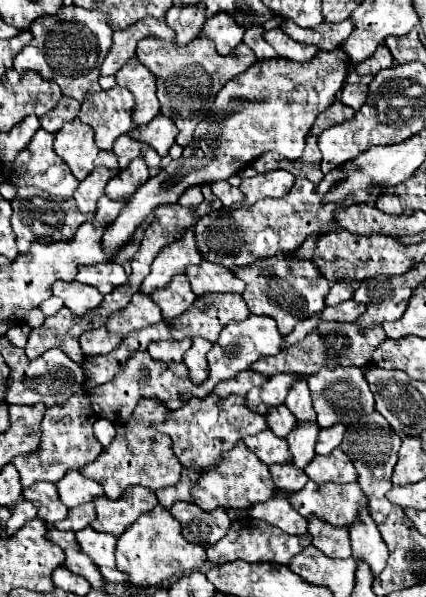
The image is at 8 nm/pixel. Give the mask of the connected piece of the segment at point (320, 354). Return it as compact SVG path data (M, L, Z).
M319 323L317 329L313 329L303 341L283 349L279 355L273 355L269 359L259 359L253 363L253 371L263 375L277 375L277 373L301 373L305 377L317 373L319 369L335 369L335 367L365 367L371 363L371 355L375 349L387 339L381 325L371 327L359 327L357 323Z

